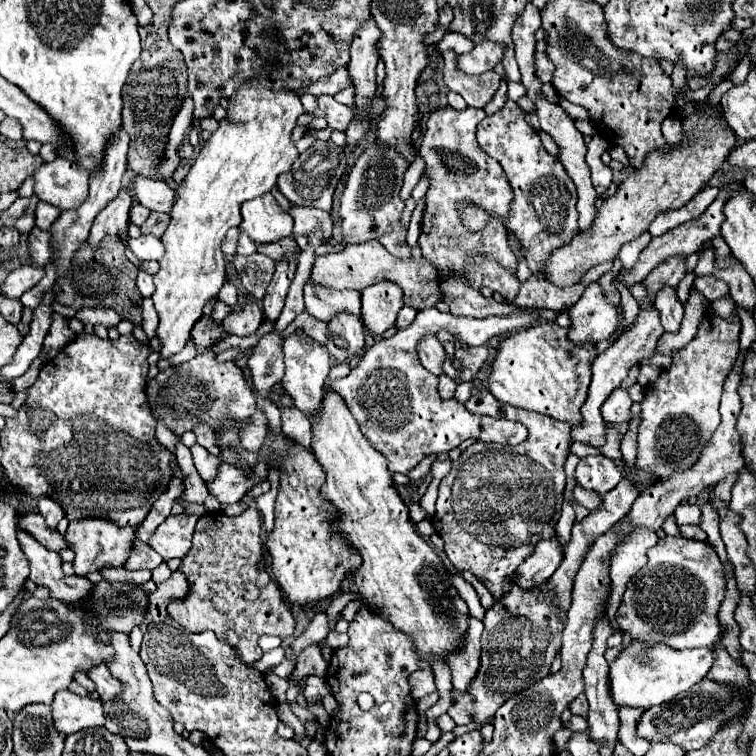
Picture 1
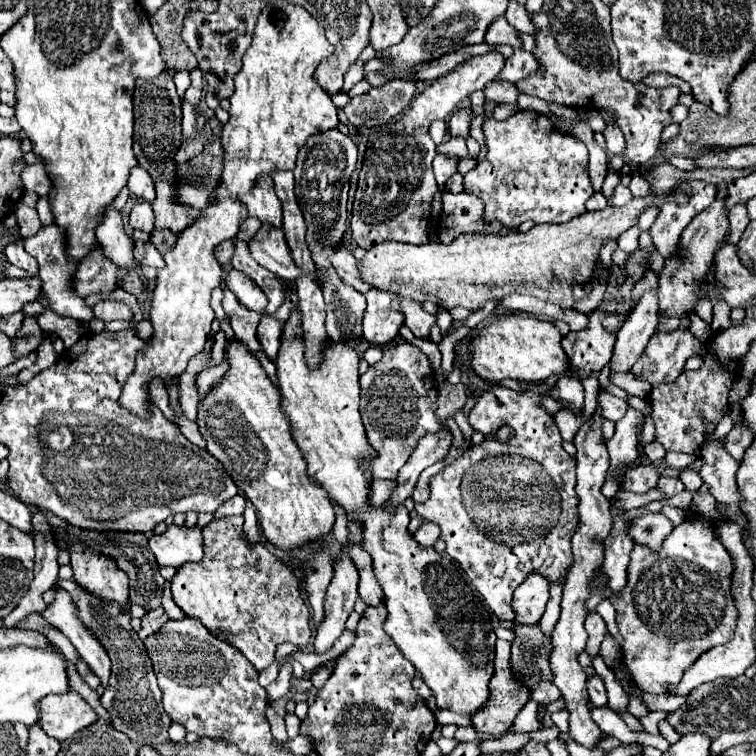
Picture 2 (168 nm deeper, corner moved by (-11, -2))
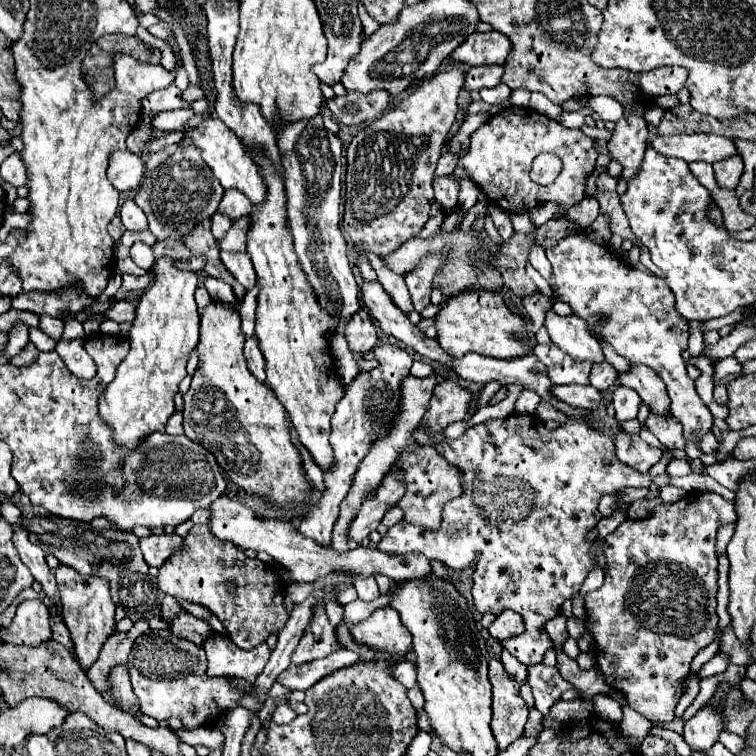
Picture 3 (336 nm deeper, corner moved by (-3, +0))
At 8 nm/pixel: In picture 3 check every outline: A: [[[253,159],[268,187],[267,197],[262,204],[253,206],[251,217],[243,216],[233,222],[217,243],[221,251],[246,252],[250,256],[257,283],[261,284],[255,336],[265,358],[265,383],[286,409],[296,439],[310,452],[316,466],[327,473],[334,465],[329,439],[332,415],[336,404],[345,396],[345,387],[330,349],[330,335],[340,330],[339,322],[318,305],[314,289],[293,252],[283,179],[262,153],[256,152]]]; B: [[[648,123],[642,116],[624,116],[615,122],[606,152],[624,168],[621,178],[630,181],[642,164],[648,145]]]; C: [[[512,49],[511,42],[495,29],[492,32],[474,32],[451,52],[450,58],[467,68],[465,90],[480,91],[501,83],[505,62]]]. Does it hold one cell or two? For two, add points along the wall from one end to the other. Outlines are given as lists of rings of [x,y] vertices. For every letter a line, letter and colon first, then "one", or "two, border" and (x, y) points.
A: two, border (251, 217), (244, 247), (245, 251)
B: one
C: two, border (504, 64), (491, 63), (469, 66), (467, 68)

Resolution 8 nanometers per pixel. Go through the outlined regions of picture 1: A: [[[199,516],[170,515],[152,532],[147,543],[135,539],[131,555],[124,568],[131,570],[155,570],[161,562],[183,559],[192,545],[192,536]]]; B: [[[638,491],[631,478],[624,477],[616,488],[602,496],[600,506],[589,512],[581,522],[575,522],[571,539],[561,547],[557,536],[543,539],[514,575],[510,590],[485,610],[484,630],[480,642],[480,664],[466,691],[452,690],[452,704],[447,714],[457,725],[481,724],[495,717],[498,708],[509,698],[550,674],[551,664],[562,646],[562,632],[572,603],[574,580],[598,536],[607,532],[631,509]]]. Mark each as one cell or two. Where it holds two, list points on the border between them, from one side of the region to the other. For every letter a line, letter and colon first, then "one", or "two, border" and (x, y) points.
A: two, border (145, 543), (155, 551), (164, 560)
B: two, border (563, 548), (562, 559), (553, 574), (537, 587), (520, 587), (515, 574)

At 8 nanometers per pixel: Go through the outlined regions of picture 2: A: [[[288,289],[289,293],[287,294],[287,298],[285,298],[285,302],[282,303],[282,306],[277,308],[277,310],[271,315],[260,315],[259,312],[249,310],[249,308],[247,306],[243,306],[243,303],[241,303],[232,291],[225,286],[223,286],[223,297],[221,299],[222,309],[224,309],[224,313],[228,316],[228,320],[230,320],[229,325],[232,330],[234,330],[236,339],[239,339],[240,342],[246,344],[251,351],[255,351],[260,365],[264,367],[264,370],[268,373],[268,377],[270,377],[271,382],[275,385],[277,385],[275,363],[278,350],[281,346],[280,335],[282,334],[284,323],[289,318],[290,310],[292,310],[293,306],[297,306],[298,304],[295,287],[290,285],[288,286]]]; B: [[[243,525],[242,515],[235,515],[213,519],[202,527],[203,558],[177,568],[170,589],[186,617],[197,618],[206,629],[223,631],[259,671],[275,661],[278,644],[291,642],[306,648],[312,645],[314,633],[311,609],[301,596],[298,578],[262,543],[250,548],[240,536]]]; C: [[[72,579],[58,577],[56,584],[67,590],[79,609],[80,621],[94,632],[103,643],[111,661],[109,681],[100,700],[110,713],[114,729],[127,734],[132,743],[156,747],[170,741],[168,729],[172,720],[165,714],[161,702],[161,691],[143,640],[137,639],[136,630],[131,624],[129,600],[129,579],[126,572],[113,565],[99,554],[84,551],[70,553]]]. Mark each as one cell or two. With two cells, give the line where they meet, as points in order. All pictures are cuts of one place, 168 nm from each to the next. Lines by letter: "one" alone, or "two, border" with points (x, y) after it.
A: two, border (263, 315), (257, 324), (255, 337), (262, 352), (274, 363)
B: one
C: two, border (72, 580), (91, 596), (95, 596), (104, 603), (125, 603)

